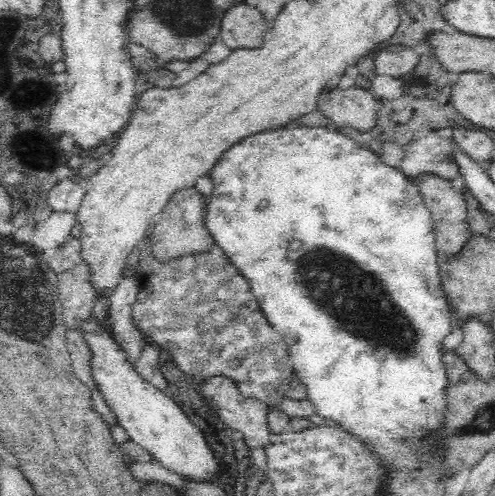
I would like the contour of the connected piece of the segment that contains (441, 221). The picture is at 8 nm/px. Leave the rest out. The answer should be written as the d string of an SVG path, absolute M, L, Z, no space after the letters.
M422 173L417 177L412 177L411 181L418 187L432 215L438 255L446 259L455 259L472 235L467 221L467 205L464 196L454 189L451 181L444 180L432 173Z

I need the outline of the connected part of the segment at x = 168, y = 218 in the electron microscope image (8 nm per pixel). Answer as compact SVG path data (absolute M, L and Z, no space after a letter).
M195 186L180 188L174 192L172 199L166 202L164 210L156 216L154 228L150 234L150 247L158 260L170 260L184 254L208 252L215 240L210 234L204 219L207 215L209 199L198 192Z

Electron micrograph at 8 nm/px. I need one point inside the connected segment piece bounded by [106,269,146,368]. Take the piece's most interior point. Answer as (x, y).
(130, 339)

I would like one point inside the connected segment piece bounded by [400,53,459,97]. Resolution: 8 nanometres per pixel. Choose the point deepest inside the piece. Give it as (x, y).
(429, 76)

